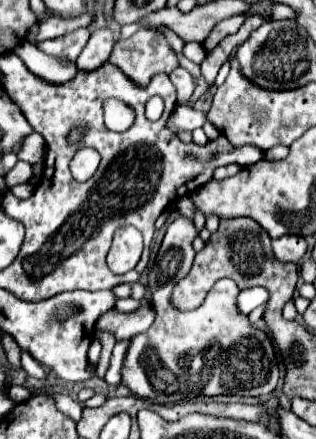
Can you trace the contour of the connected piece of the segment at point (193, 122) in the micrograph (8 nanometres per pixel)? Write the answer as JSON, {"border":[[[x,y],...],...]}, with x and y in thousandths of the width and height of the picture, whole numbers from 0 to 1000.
{"border":[[[560,241],[560,246],[547,251],[547,260],[535,264],[528,287],[535,287],[535,296],[541,296],[547,305],[560,305],[560,301],[573,301],[573,296],[611,301],[617,292],[636,292],[636,287],[649,282],[649,273],[655,273],[649,260],[611,251],[604,241]]]}

